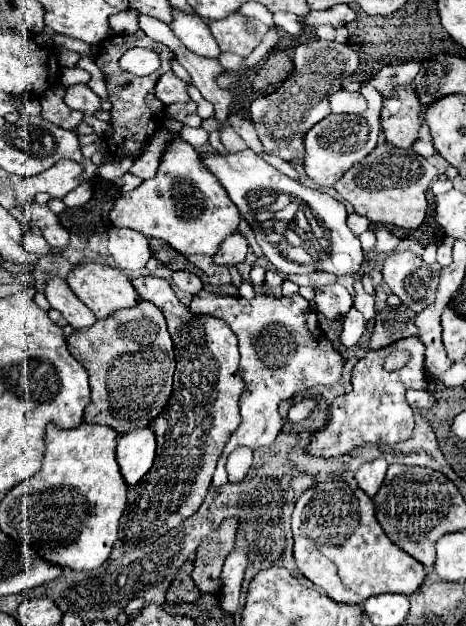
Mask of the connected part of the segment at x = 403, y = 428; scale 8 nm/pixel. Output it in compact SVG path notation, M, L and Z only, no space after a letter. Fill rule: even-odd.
M409 336L409 338L397 340L381 350L369 350L353 368L353 376L351 376L353 390L349 394L337 396L333 400L333 404L329 406L329 418L327 418L325 426L317 434L311 436L311 442L307 446L307 454L319 456L319 458L337 458L337 456L345 456L345 454L349 454L355 448L365 446L365 444L397 444L397 442L407 440L411 436L411 430L413 430L413 410L409 408L405 394L407 394L407 390L427 390L427 382L423 378L425 378L425 346L419 340L419 336ZM401 348L411 352L411 362L397 372L385 372L383 370L385 356L391 354L393 350L401 350Z

